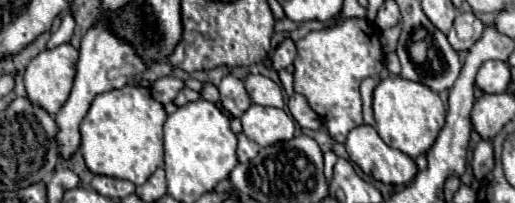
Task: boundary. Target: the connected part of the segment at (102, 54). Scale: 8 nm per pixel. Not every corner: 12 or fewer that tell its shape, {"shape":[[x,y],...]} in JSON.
{"shape":[[98,22],[80,46],[70,98],[54,116],[58,154],[80,148],[92,100],[146,68]]}

